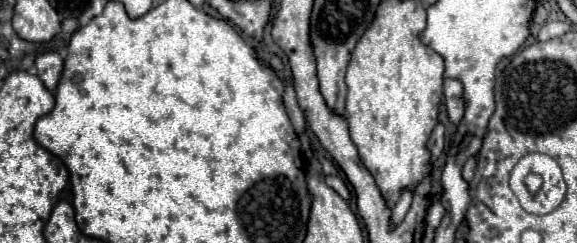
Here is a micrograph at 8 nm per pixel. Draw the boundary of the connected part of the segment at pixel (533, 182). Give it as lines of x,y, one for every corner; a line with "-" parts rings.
528,172
528,174
524,176
524,186
528,188
528,192
530,192
532,196
536,196
536,194
542,190
542,186
544,186
544,178
542,178
540,174
536,174
536,172

